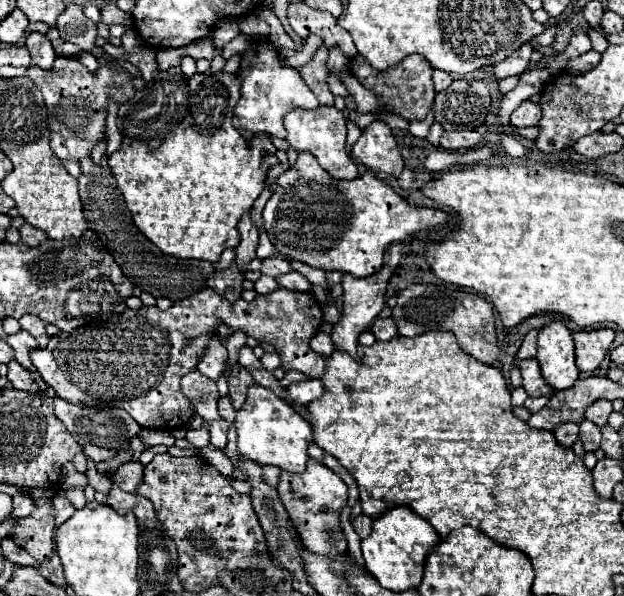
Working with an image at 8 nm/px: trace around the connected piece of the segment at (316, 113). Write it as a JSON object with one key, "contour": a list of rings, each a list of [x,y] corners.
{"contour":[[[317,107],[313,111],[295,109],[285,115],[285,129],[287,129],[287,141],[297,151],[311,151],[319,165],[333,177],[333,179],[355,179],[359,175],[357,165],[347,155],[347,129],[345,129],[345,117],[337,107]]]}

